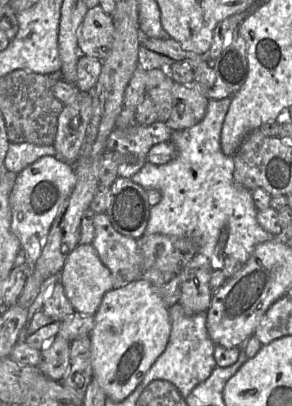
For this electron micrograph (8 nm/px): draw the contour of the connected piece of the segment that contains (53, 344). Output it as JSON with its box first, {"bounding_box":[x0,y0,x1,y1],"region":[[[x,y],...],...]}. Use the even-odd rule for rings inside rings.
{"bounding_box":[38,335,71,382],"region":[[[58,335],[49,342],[38,365],[46,377],[56,382],[64,378],[70,368],[70,349],[71,343]]]}

